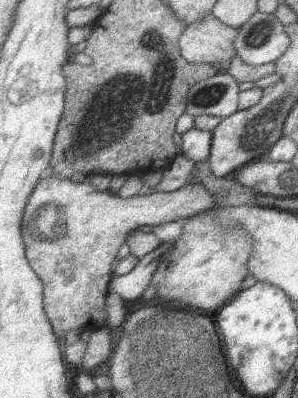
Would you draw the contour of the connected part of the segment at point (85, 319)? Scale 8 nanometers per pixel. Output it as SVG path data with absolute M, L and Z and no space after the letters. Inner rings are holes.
M45 172L27 198L21 234L27 262L43 282L43 310L53 326L55 338L63 342L69 330L83 332L85 328L95 330L107 324L105 298L109 294L109 282L113 280L111 262L129 234L137 232L139 226L187 220L199 210L209 210L213 206L213 198L207 190L201 190L199 184L183 186L173 192L119 198L111 190L95 190L89 182L69 182L67 178ZM43 218L49 220L49 230L43 226Z

